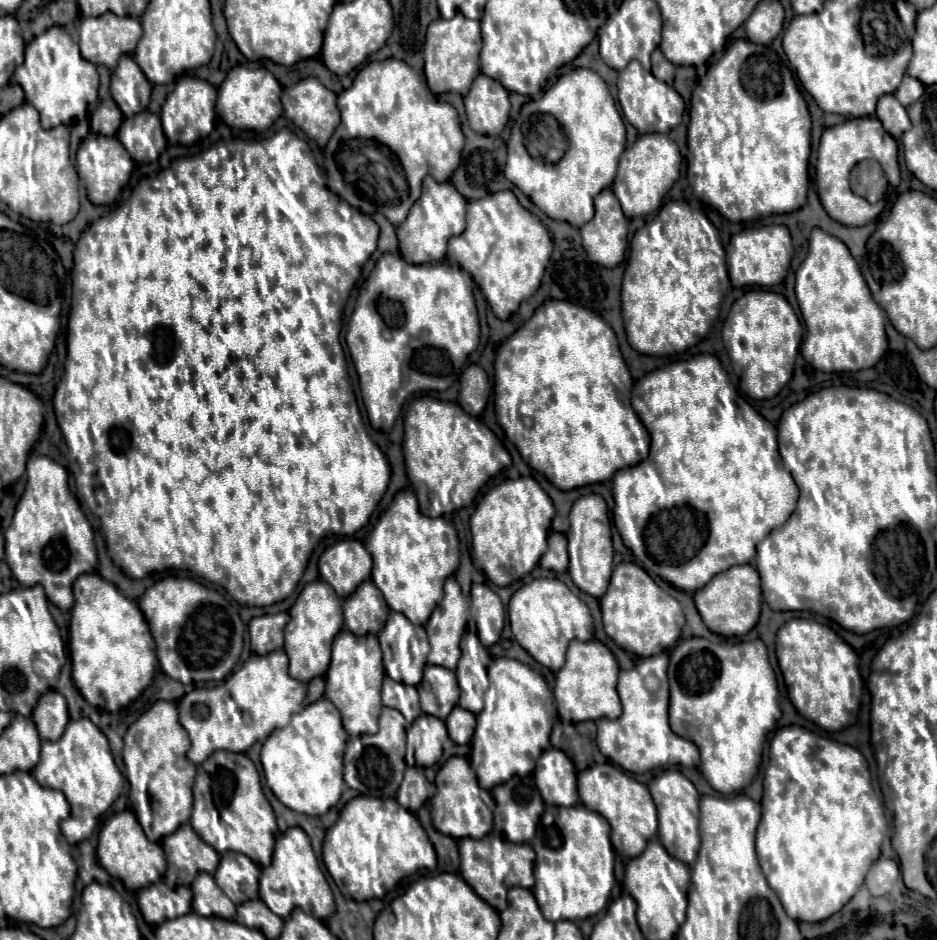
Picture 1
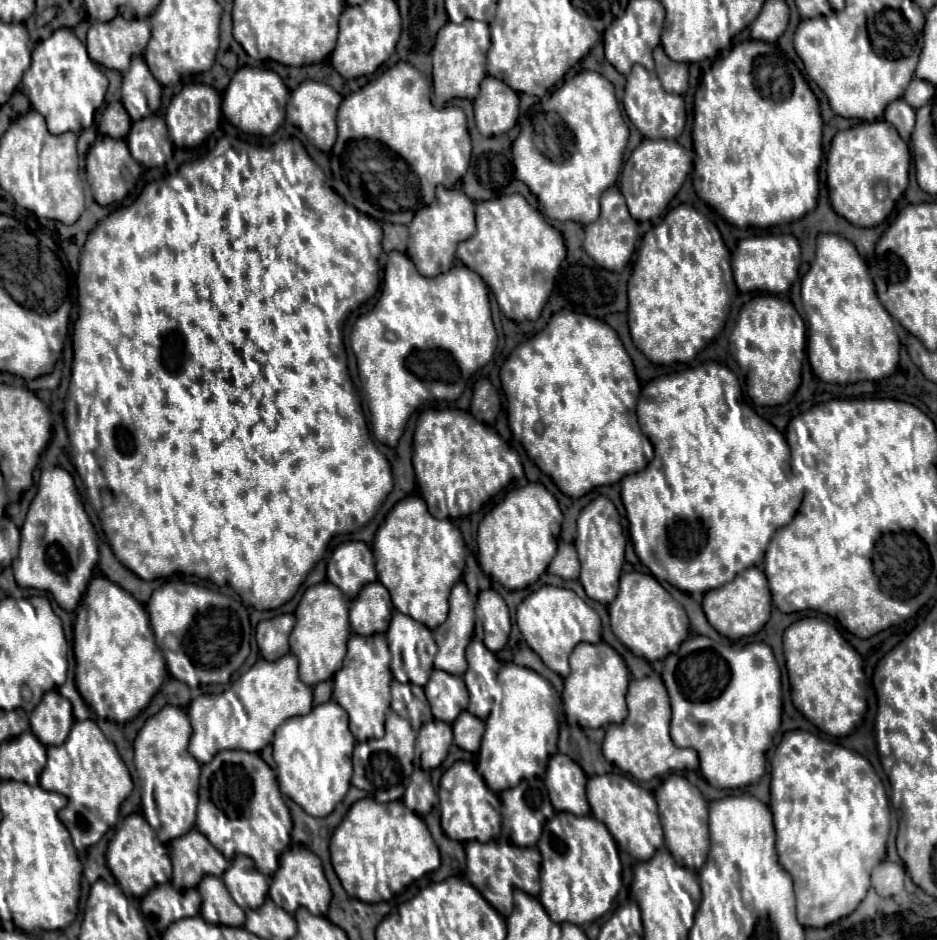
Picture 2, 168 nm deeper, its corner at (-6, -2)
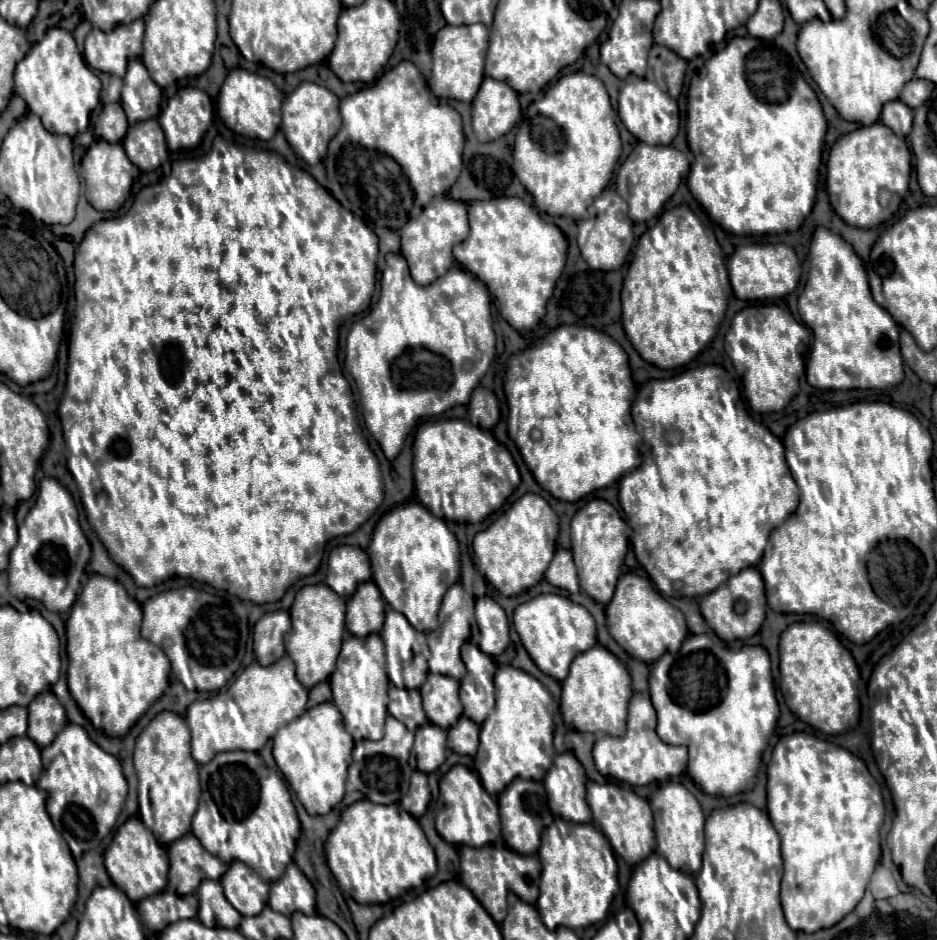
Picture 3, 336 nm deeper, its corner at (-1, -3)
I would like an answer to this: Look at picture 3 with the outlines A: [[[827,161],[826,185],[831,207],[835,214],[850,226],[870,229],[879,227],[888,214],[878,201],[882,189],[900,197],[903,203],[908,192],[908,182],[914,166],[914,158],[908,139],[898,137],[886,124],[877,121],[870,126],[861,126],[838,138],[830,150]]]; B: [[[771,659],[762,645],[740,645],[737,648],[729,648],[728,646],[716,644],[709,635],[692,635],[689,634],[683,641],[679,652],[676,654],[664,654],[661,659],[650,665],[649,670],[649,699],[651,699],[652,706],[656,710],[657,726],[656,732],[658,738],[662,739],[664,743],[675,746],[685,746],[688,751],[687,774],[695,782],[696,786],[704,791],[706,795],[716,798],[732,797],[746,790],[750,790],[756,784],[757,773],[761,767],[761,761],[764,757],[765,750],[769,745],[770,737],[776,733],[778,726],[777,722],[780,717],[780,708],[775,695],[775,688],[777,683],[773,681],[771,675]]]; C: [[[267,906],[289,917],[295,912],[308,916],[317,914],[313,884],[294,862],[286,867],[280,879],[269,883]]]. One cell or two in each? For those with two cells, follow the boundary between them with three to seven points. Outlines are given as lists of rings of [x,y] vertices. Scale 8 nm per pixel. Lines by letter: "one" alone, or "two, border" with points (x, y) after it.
A: one
B: one
C: one

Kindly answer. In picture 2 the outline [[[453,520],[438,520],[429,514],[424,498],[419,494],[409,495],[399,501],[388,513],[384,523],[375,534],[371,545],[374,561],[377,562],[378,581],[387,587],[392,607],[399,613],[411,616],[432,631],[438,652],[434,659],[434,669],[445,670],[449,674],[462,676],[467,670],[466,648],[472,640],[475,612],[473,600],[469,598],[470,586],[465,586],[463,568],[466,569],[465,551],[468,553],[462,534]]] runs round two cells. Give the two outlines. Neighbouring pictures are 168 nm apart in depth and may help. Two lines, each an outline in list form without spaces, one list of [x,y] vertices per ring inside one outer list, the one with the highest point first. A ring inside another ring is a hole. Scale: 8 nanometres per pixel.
[[[419,494],[409,495],[390,510],[371,545],[378,581],[387,587],[392,607],[431,631],[447,619],[450,592],[455,583],[464,580],[463,568],[468,564],[466,543],[454,524],[431,516]]]
[[[465,580],[455,583],[449,595],[447,619],[432,631],[438,646],[434,669],[445,670],[456,676],[464,675],[467,670],[465,649],[469,640],[472,640],[473,624],[476,621],[473,600],[469,598],[470,586],[465,586],[465,583]]]

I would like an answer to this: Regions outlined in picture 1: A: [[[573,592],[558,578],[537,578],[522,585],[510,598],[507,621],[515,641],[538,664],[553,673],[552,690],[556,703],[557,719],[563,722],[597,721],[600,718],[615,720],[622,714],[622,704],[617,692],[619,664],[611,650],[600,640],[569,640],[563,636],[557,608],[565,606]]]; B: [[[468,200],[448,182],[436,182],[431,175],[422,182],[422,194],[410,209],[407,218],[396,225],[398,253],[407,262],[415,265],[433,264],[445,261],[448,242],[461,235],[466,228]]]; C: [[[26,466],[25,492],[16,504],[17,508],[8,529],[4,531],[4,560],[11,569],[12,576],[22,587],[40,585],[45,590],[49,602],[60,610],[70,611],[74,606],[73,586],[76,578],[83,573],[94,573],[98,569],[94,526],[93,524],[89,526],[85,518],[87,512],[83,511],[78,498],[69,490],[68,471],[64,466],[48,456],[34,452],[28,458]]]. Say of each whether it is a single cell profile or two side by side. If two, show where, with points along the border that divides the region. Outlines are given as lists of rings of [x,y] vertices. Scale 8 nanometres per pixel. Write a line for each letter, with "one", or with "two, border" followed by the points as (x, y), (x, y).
A: two, border (571, 640), (567, 644), (564, 663), (555, 673)
B: one
C: one

